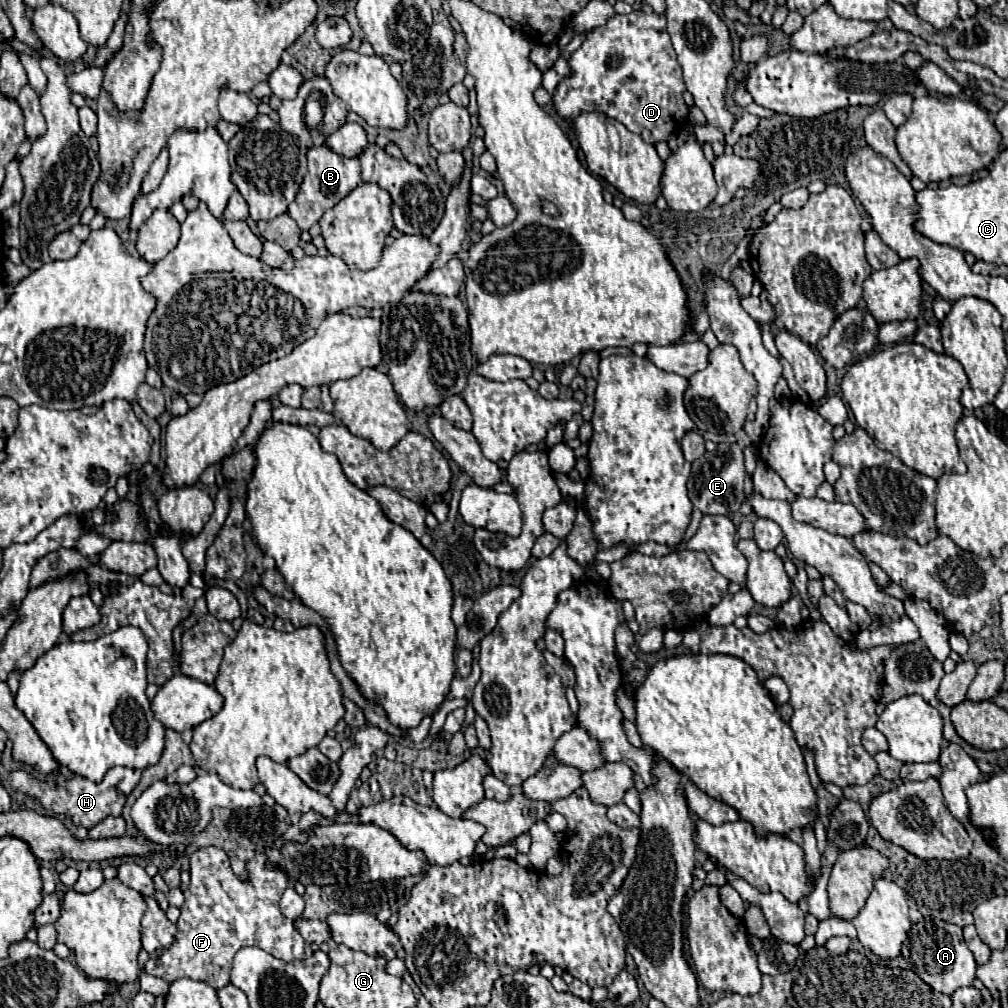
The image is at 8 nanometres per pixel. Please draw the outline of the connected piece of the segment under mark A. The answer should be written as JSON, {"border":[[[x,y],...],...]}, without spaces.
{"border":[[[927,916],[923,922],[913,924],[913,930],[907,940],[907,950],[909,950],[907,962],[911,970],[917,972],[917,976],[937,992],[951,996],[957,988],[971,986],[975,980],[975,970],[977,970],[975,958],[963,942],[961,928],[955,924]]]}

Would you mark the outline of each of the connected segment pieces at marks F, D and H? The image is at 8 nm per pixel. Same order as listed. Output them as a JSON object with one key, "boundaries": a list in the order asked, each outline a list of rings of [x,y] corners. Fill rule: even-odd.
{"boundaries":[[[[199,848],[189,860],[191,884],[183,892],[185,902],[181,906],[175,942],[161,956],[147,960],[147,974],[163,978],[169,984],[179,978],[191,978],[219,990],[229,984],[233,954],[245,946],[259,946],[283,962],[303,960],[313,954],[311,946],[299,936],[293,920],[285,918],[279,910],[279,898],[289,878],[279,868],[267,866],[263,850],[257,850],[255,858],[247,862],[249,882],[241,882],[233,874],[229,856],[221,848]]],[[[633,10],[631,14],[615,14],[605,26],[591,30],[583,44],[567,58],[571,74],[565,76],[553,92],[553,106],[557,114],[571,124],[583,112],[601,112],[625,124],[625,128],[639,134],[649,144],[667,142],[673,132],[679,132],[687,124],[689,108],[683,100],[685,82],[681,76],[681,66],[673,52],[665,24],[665,16],[661,14]]],[[[117,766],[111,768],[105,778],[101,782],[91,782],[87,778],[75,776],[73,780],[67,780],[61,788],[57,788],[55,784],[47,784],[47,782],[37,782],[33,780],[27,772],[23,770],[15,770],[9,776],[9,782],[15,790],[29,794],[33,798],[37,798],[47,810],[51,810],[53,814],[65,814],[73,820],[73,824],[77,826],[85,826],[87,830],[93,828],[95,824],[99,824],[105,816],[113,814],[113,816],[121,816],[123,804],[127,800],[127,796],[131,794],[131,790],[137,786],[137,782],[141,780],[141,770],[135,768],[125,768],[125,766]]]]}

